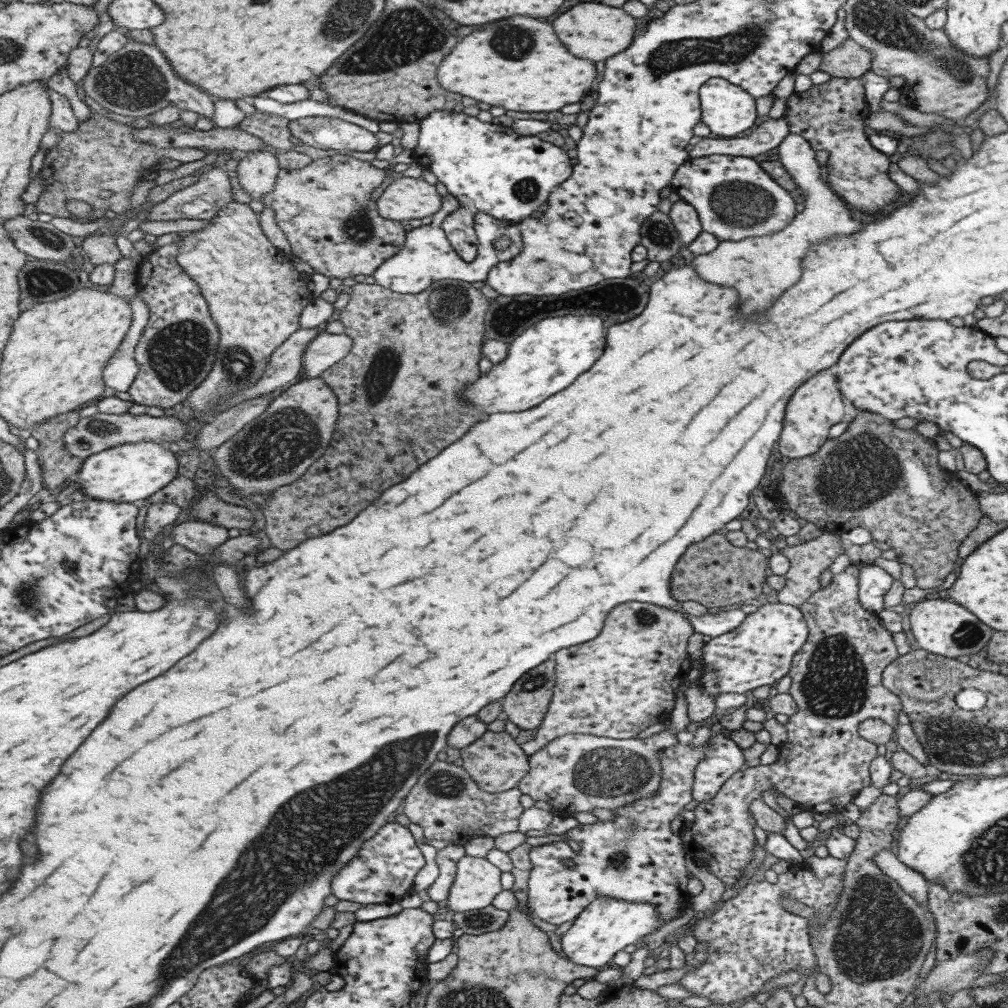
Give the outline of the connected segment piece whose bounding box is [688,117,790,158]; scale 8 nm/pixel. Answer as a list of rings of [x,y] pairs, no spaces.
[[[769,119],[754,127],[748,133],[737,137],[721,138],[709,136],[698,138],[693,141],[693,148],[688,152],[688,158],[701,158],[720,154],[727,156],[746,156],[753,157],[757,154],[763,154],[772,148],[775,148],[789,129],[785,119]]]

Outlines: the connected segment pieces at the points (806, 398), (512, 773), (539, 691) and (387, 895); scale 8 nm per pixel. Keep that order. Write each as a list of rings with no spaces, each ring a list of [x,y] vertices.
[[[829,369],[821,370],[797,387],[787,401],[783,427],[777,441],[777,452],[783,461],[809,456],[828,440],[828,430],[843,420],[843,400],[836,385],[836,375]]]
[[[485,731],[471,744],[458,749],[461,766],[473,779],[477,789],[487,793],[501,793],[517,786],[529,771],[528,756],[506,731]]]
[[[552,656],[522,674],[501,699],[501,708],[518,729],[534,730],[544,717],[555,682]]]
[[[395,820],[386,822],[373,838],[363,842],[361,849],[330,880],[330,894],[339,901],[361,905],[399,903],[403,894],[409,893],[417,871],[425,864],[408,828]]]

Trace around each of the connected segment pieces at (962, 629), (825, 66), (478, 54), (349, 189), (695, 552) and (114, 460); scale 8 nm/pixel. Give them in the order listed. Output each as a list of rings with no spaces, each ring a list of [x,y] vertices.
[[[938,596],[923,598],[921,601],[914,603],[908,620],[911,634],[913,634],[916,646],[919,649],[926,650],[927,653],[938,654],[939,657],[952,659],[957,656],[975,654],[979,650],[984,651],[991,635],[994,633],[992,628],[983,626],[965,608]]]
[[[846,38],[837,48],[822,53],[818,70],[835,78],[858,78],[870,70],[870,60],[868,50]]]
[[[513,16],[485,24],[469,36],[463,36],[457,46],[453,46],[451,52],[437,65],[435,77],[441,89],[473,98],[477,102],[485,102],[489,106],[501,106],[515,112],[551,112],[559,110],[565,104],[579,102],[593,90],[593,78],[597,74],[593,65],[594,62],[584,58],[573,58],[555,38],[549,24],[535,18]]]
[[[334,153],[332,156],[311,159],[309,164],[298,169],[280,168],[273,188],[269,193],[259,196],[259,200],[265,208],[273,210],[275,224],[289,244],[289,254],[305,261],[314,273],[340,279],[357,274],[369,276],[401,248],[406,233],[399,221],[387,221],[378,213],[374,202],[370,201],[369,194],[373,194],[373,190],[377,190],[377,186],[389,174],[389,170],[377,169],[369,161]]]
[[[713,533],[699,542],[688,545],[679,557],[670,576],[670,593],[679,604],[685,601],[695,601],[706,609],[742,604],[746,602],[745,600],[751,600],[766,591],[764,578],[767,568],[768,554],[765,551],[733,546],[723,535]]]
[[[134,442],[88,456],[74,478],[80,490],[95,500],[135,503],[169,484],[177,474],[177,460],[169,448],[155,442]]]

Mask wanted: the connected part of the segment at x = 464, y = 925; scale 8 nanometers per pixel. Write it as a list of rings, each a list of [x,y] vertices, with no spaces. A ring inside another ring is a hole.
[[[490,905],[478,910],[457,912],[452,916],[452,924],[457,933],[477,936],[502,927],[507,917],[509,917],[509,912]]]

